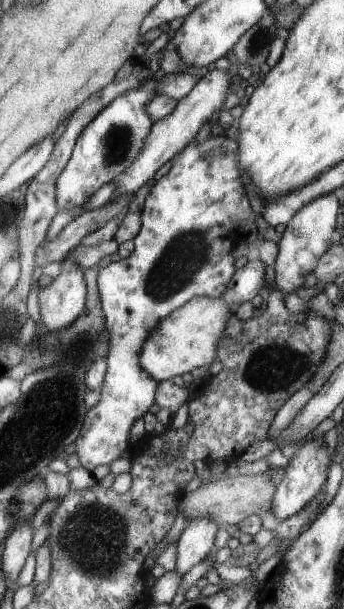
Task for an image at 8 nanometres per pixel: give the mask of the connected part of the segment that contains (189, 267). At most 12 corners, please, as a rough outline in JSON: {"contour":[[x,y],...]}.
{"contour":[[195,137],[97,273],[109,331],[74,453],[109,465],[154,401],[140,346],[217,298],[252,209],[237,141]]}

